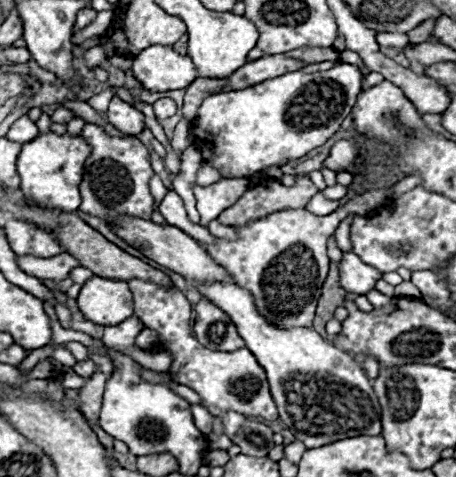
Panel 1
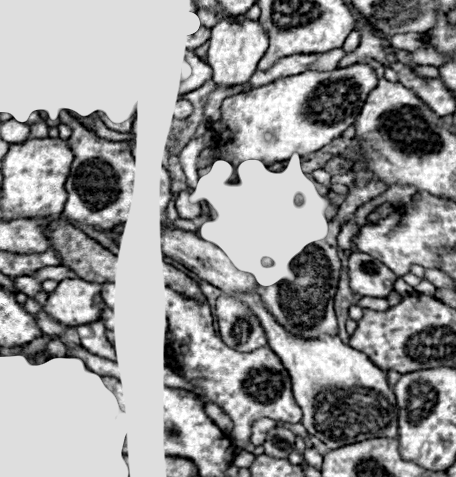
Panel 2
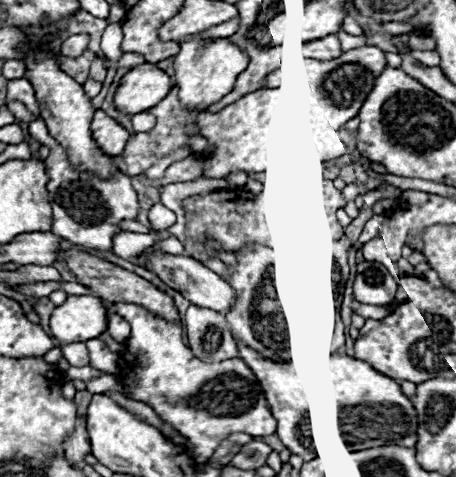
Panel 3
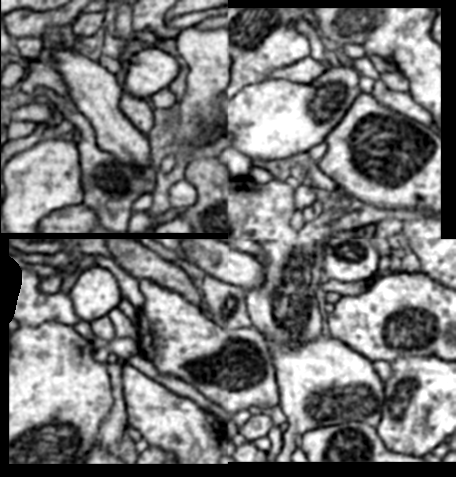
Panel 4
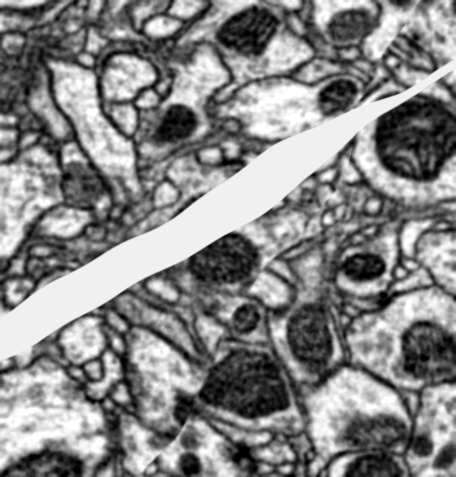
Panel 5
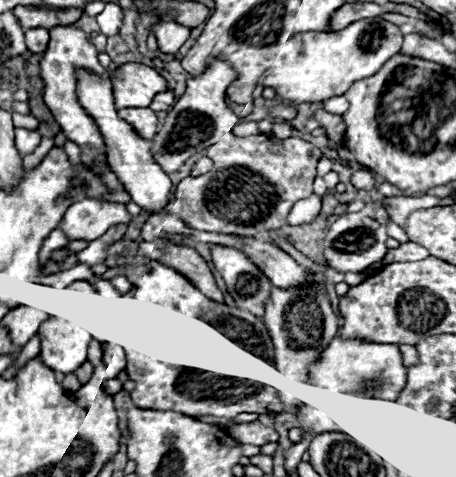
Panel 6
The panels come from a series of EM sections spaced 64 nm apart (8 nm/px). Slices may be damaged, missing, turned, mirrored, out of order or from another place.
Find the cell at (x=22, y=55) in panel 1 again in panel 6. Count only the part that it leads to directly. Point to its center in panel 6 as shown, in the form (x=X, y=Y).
(x=36, y=40)

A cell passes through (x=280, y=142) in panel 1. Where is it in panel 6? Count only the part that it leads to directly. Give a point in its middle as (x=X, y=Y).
(x=308, y=67)

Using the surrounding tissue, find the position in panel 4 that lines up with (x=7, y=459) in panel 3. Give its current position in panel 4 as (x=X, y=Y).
(x=39, y=429)

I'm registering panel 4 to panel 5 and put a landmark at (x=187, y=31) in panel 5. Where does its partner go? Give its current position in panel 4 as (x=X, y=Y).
(x=202, y=22)

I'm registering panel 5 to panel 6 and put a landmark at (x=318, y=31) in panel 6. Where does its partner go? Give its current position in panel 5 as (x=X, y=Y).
(x=290, y=80)

